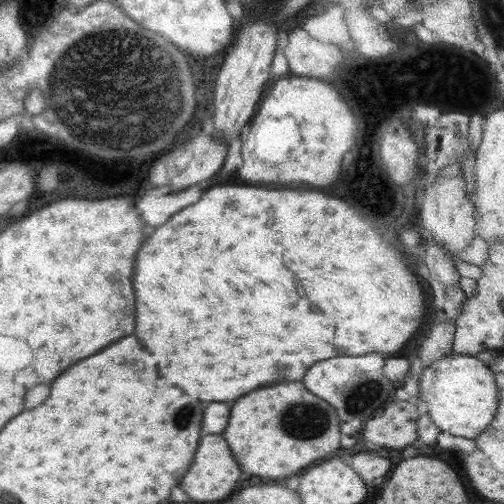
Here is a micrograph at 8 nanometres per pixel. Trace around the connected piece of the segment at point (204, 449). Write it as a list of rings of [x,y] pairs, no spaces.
[[[206,434],[206,436],[202,436],[202,440],[200,440],[196,458],[194,458],[188,474],[182,478],[180,488],[182,488],[194,502],[224,500],[224,498],[230,496],[232,490],[236,488],[240,474],[242,474],[242,472],[240,472],[240,468],[238,468],[238,464],[234,462],[226,440],[224,440],[222,436],[218,436],[218,434]]]

